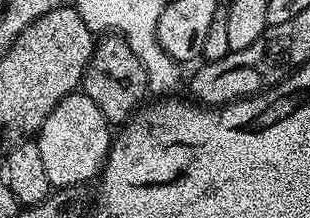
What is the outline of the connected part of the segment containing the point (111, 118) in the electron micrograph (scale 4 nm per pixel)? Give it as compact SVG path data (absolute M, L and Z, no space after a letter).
M103 35L96 40L95 50L89 59L89 67L83 76L81 92L97 107L101 107L101 115L112 126L119 127L131 120L137 110L144 104L143 96L148 96L147 69L141 59L133 53L124 37Z

